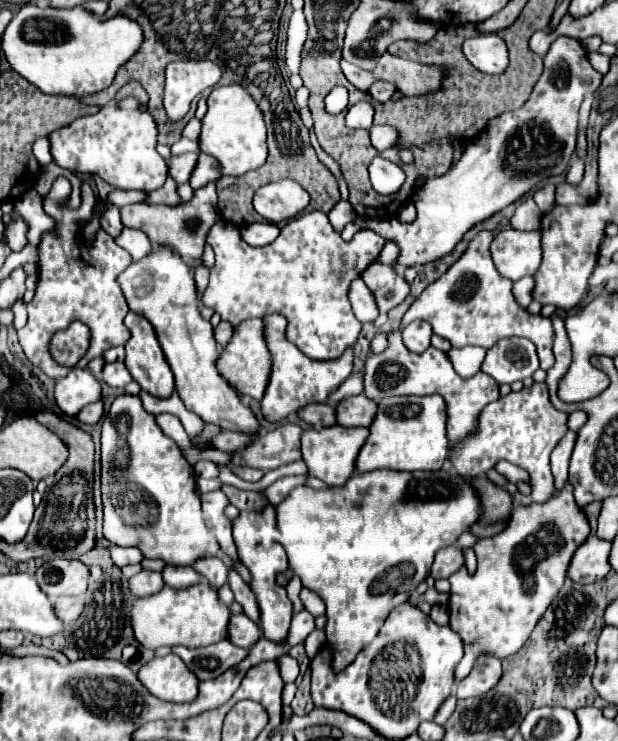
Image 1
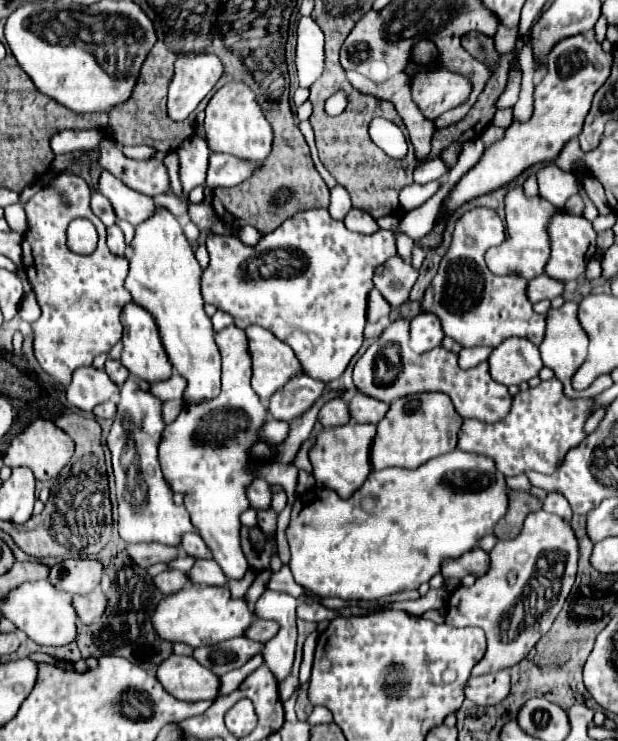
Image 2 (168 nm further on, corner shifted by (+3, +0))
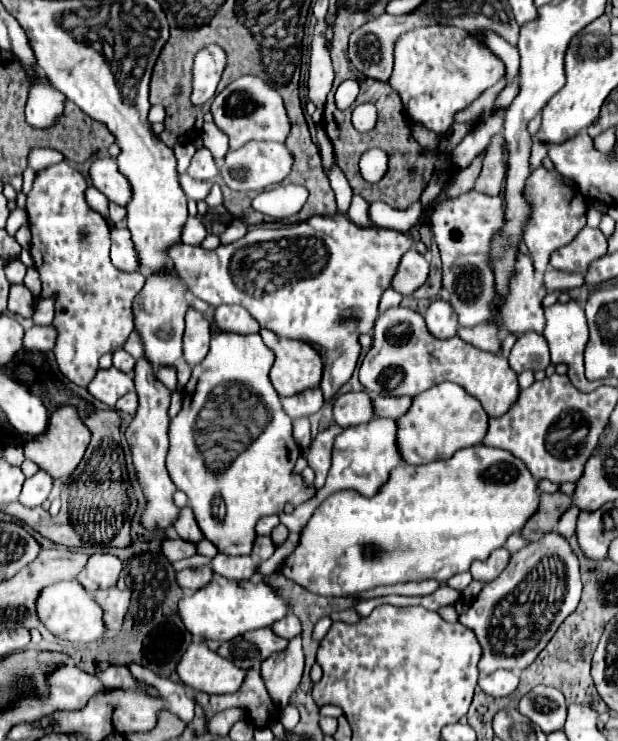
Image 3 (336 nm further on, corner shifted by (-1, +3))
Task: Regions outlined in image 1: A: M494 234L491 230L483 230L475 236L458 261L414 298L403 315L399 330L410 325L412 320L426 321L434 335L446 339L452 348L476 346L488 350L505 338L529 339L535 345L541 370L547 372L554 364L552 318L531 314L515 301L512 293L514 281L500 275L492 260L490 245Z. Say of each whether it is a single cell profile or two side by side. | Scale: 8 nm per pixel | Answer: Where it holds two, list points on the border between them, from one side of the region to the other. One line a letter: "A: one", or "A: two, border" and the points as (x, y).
A: one

